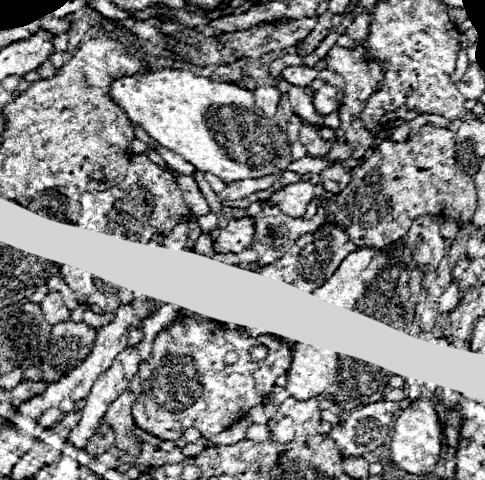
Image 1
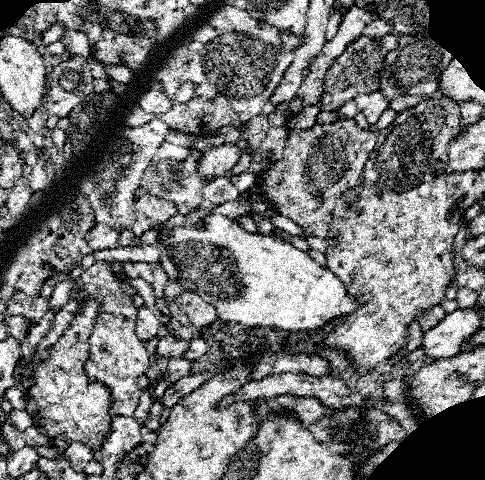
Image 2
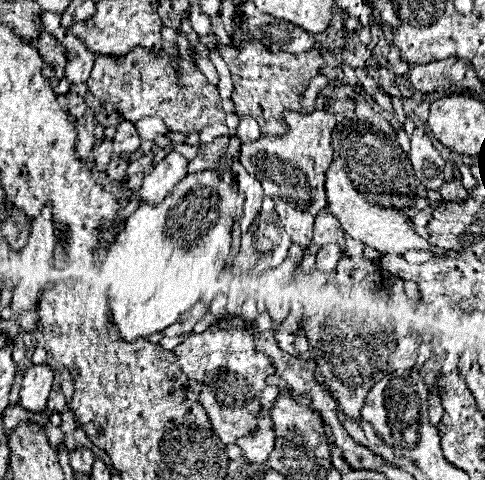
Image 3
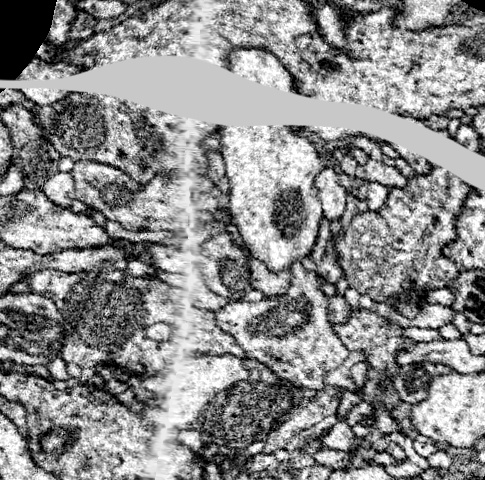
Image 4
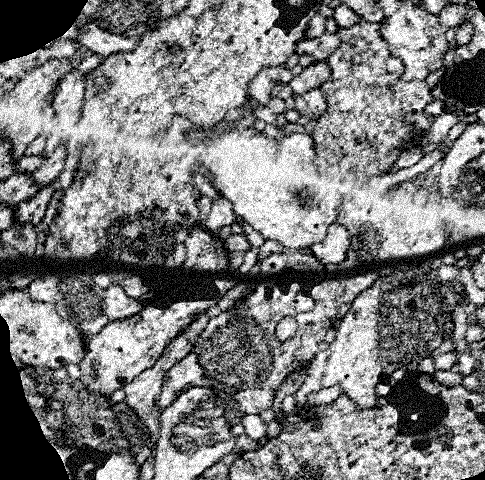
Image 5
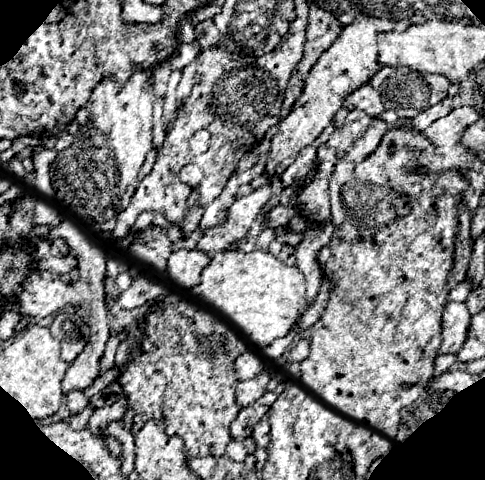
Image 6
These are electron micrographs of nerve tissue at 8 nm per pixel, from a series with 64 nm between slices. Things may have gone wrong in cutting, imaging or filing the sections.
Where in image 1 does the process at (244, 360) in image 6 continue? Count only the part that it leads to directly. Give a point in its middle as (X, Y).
(325, 99)

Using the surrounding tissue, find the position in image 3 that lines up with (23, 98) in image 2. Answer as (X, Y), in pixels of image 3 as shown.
(438, 116)

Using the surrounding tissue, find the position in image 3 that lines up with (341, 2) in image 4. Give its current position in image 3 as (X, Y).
(8, 245)

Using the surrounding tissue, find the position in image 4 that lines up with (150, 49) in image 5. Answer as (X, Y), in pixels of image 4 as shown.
(312, 5)

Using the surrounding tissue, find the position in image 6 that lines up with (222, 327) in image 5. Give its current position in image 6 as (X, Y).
(265, 117)

